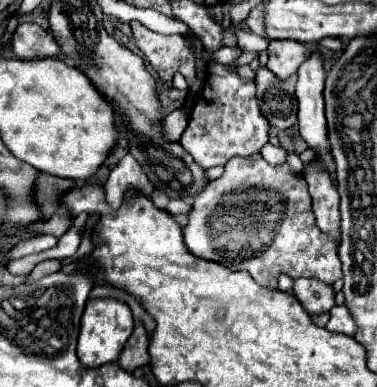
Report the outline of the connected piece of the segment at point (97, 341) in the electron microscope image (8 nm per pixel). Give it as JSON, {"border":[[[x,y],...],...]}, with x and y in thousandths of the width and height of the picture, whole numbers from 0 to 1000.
{"border":[[[294,767],[236,773],[215,824],[215,860],[210,860],[210,891],[204,891],[210,933],[225,948],[263,948],[263,943],[310,933],[347,855],[353,855],[353,809],[337,783]]]}

